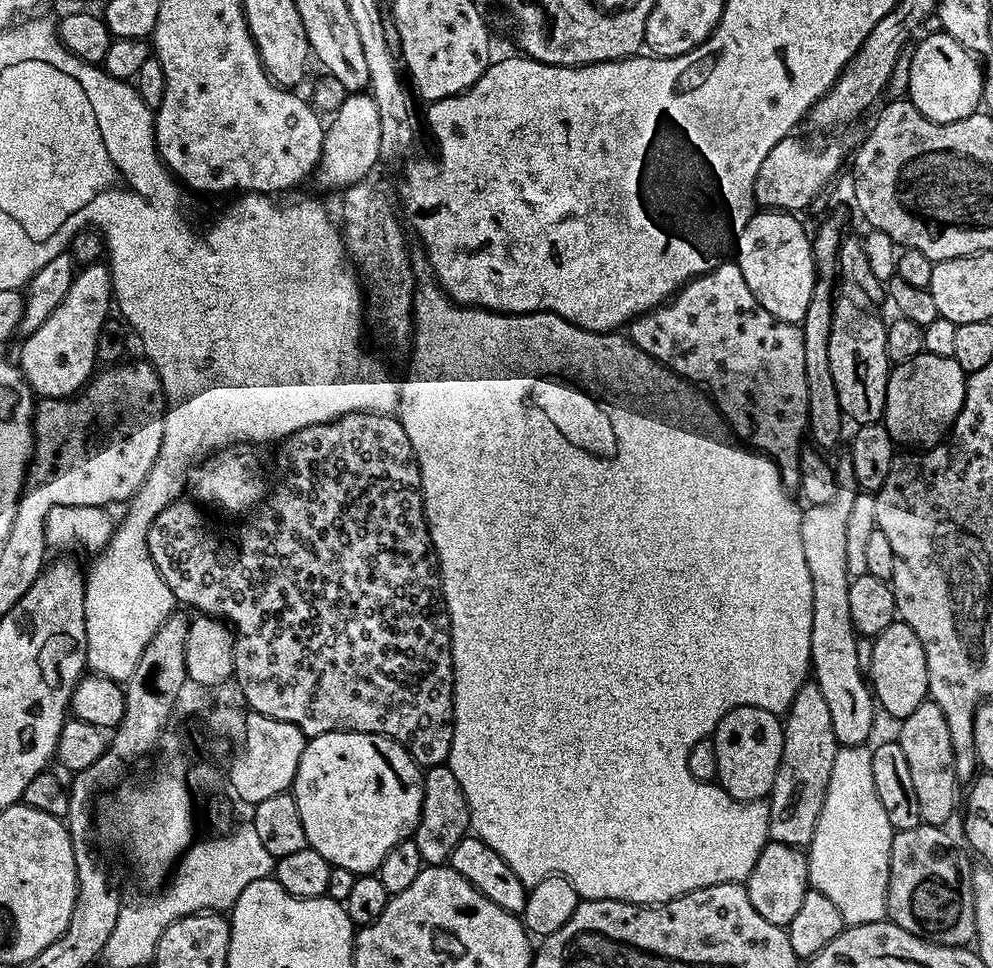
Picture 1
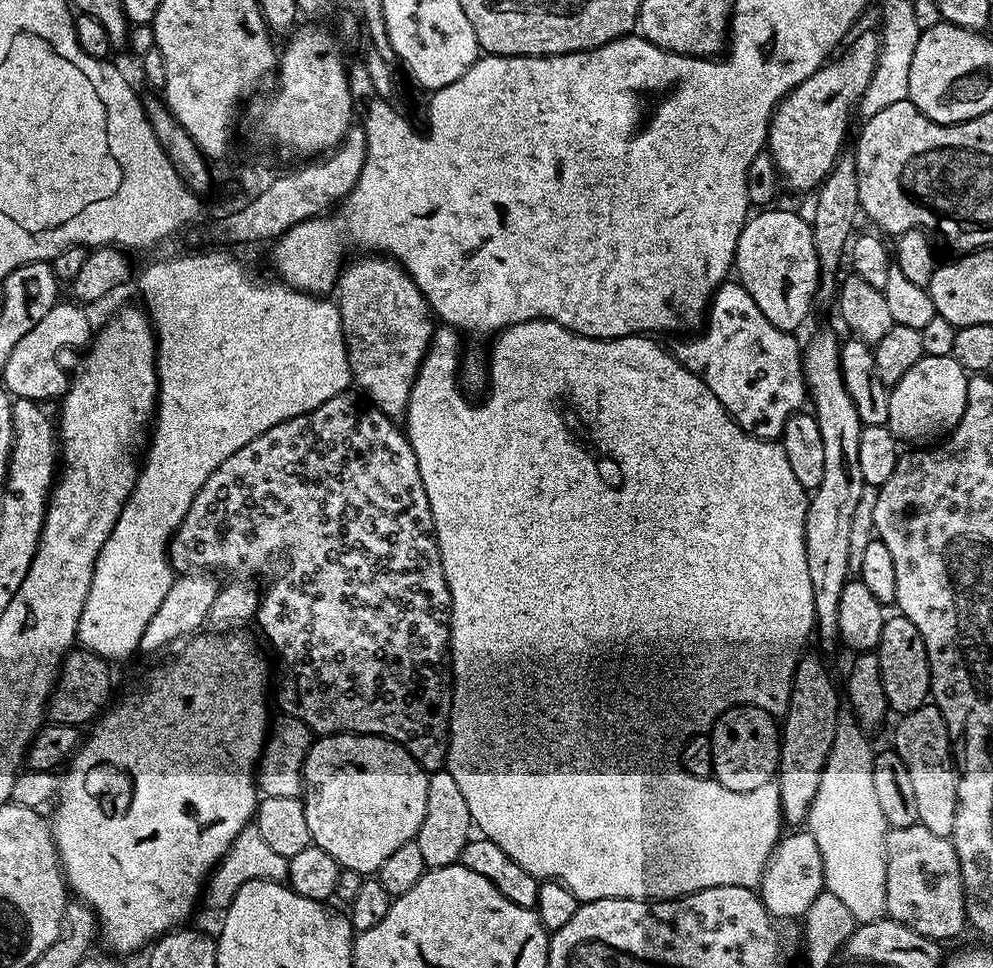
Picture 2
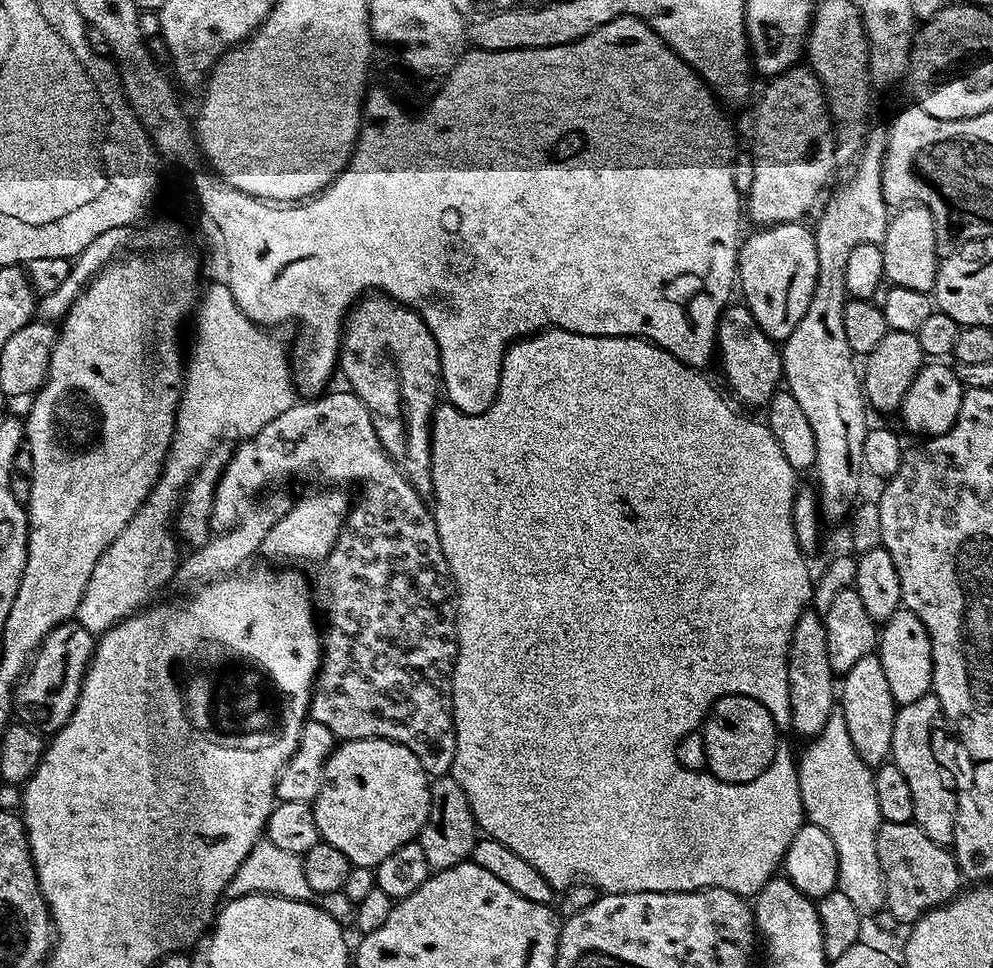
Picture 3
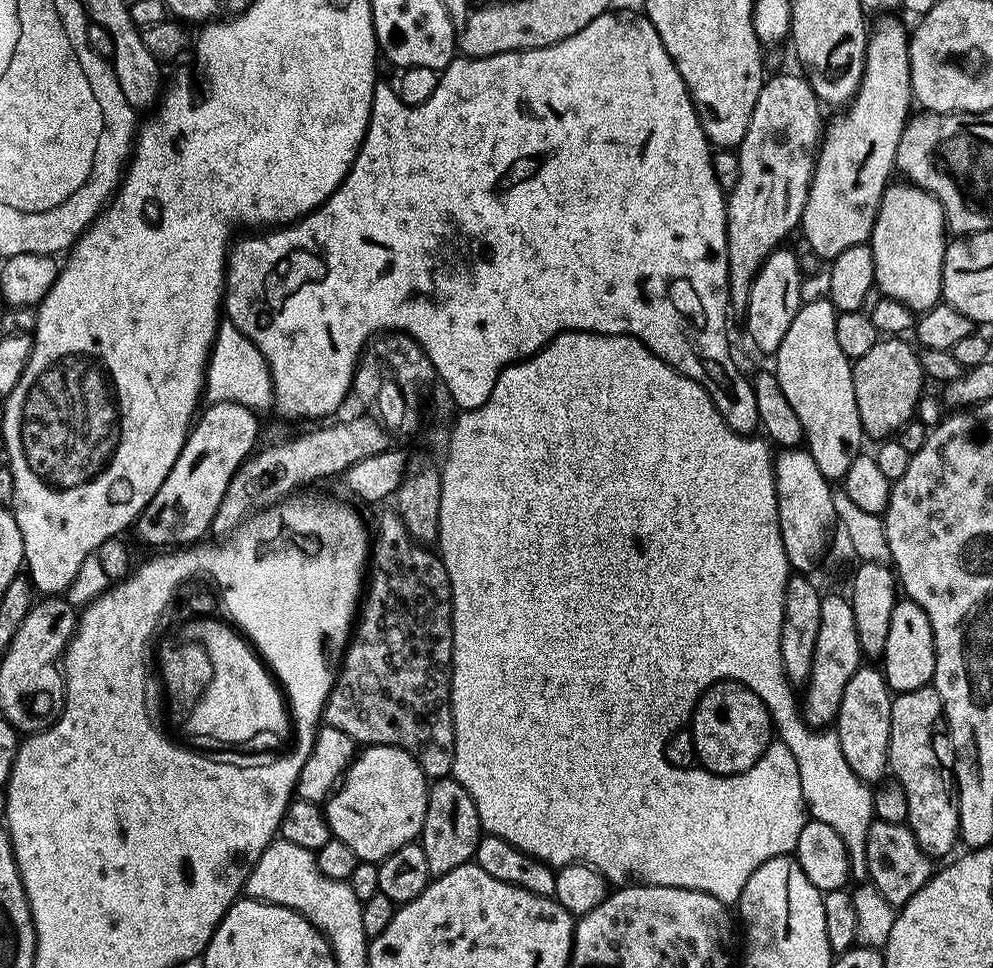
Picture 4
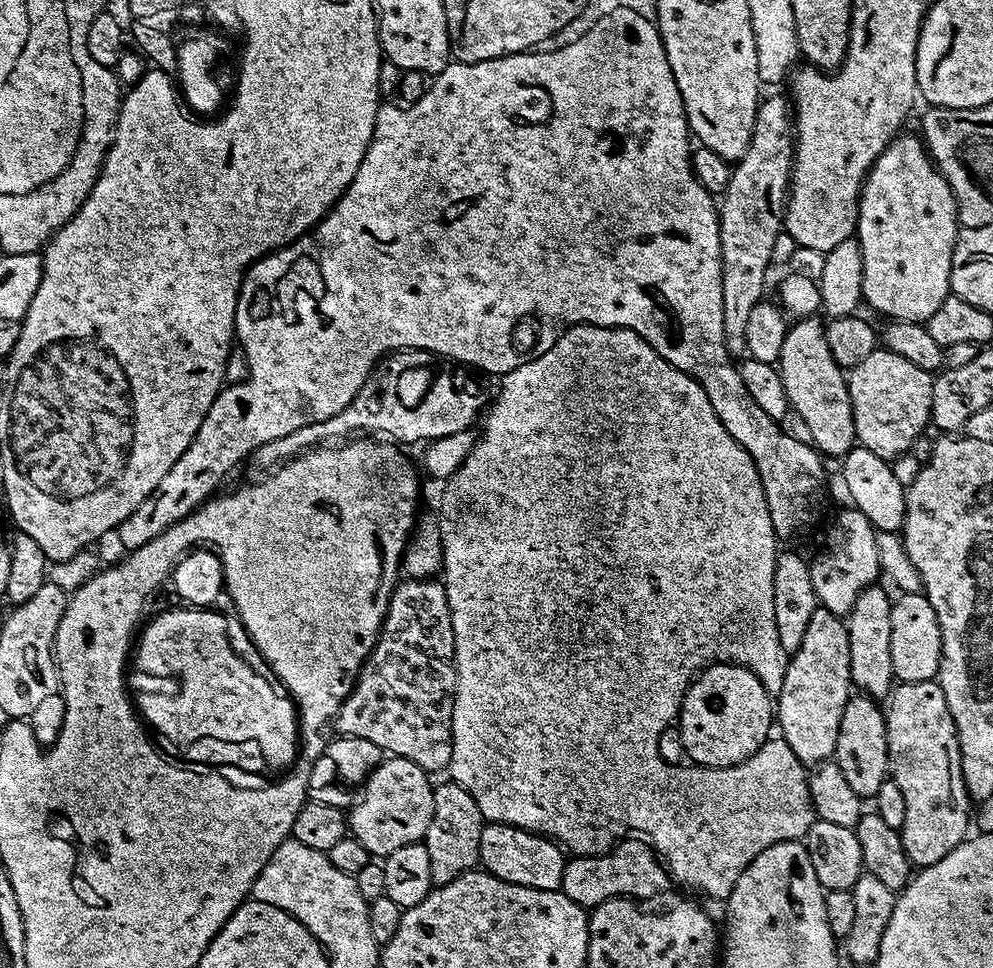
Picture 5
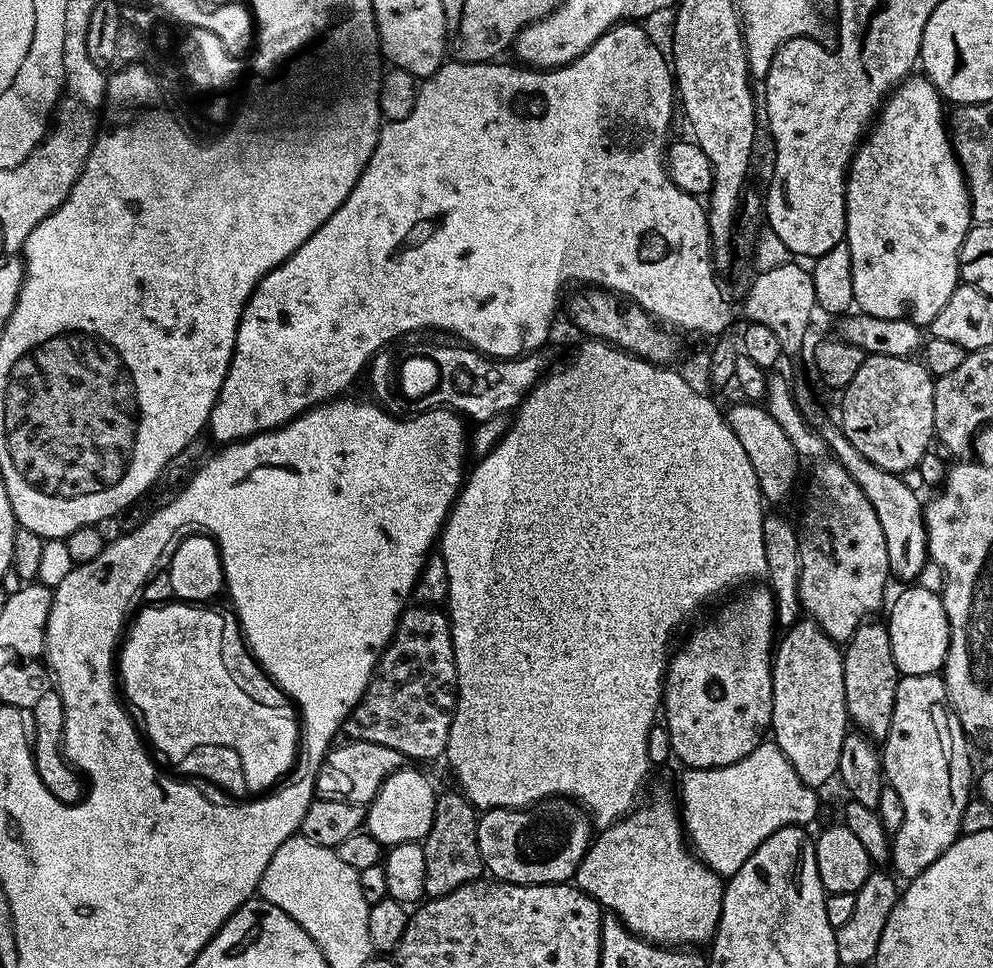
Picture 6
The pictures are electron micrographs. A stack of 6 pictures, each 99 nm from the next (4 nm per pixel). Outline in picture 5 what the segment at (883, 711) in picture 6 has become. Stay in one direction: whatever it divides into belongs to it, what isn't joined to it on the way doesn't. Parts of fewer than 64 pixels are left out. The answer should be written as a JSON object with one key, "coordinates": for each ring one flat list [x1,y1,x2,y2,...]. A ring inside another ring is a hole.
{"coordinates":[[879,586,864,588,846,615,850,638,850,674,863,695,880,702,894,687,894,662,890,662,890,614,894,601]]}

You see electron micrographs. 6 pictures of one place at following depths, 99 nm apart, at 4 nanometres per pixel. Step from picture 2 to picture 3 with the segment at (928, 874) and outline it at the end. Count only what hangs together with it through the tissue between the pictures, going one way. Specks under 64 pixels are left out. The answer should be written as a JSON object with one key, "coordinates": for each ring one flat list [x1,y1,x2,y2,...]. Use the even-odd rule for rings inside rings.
{"coordinates":[[915,822,881,823,876,831,876,849,884,879,886,911,901,925,911,925,932,908,947,904,961,891,962,877,955,855,945,845,930,842]]}

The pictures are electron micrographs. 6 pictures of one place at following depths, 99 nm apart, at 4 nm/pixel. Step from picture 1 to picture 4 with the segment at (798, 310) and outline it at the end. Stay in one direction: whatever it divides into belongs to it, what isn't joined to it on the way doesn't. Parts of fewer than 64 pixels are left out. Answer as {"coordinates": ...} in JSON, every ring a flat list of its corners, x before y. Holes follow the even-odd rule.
{"coordinates":[[781,246,762,262,750,290,746,315,753,346,760,352,774,354,778,346,782,346,782,338,786,338,786,330,790,330,790,322,794,322,794,314,798,314,801,303,800,260,788,246]]}

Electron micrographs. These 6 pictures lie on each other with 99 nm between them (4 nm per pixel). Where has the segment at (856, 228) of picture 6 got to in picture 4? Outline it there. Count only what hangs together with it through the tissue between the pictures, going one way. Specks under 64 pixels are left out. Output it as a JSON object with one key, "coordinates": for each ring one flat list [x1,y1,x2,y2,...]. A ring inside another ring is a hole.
{"coordinates":[[907,182,889,183,874,218,871,245,875,287,881,297,897,300,919,314,941,303,946,225,942,206,930,193]]}

